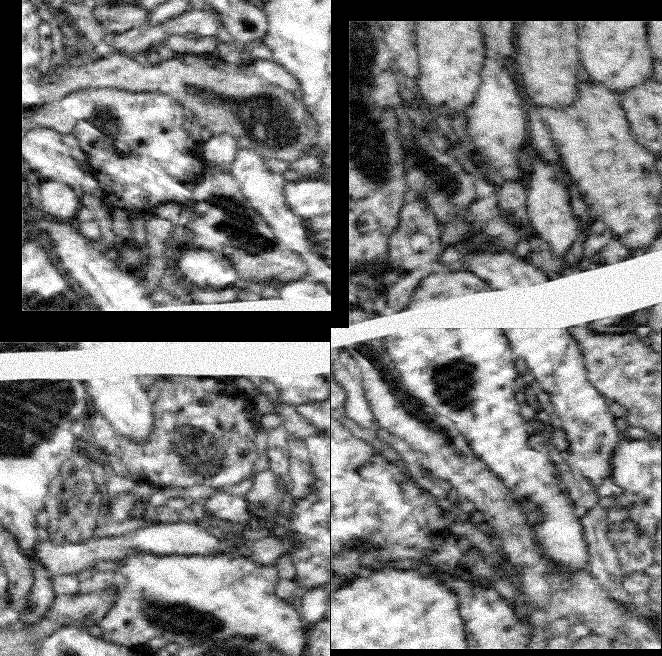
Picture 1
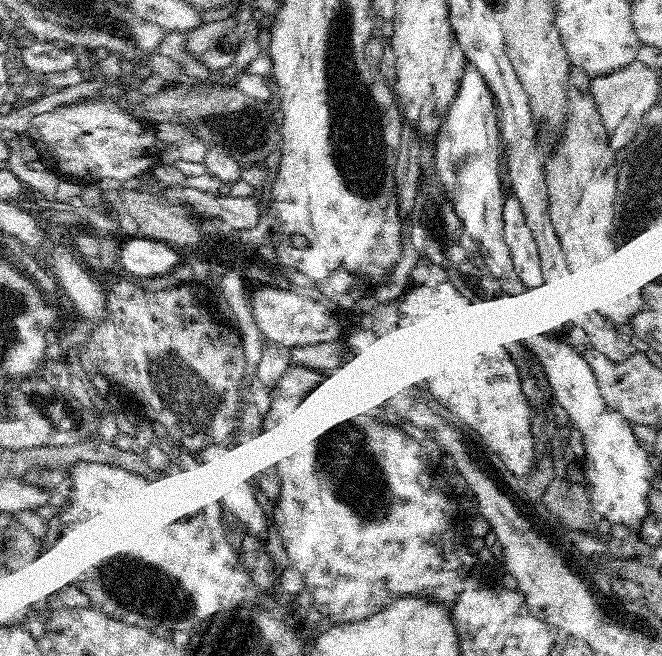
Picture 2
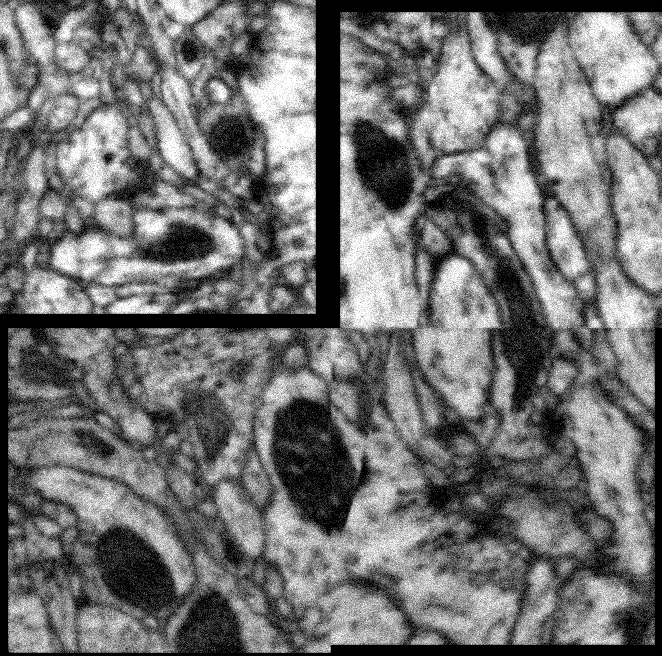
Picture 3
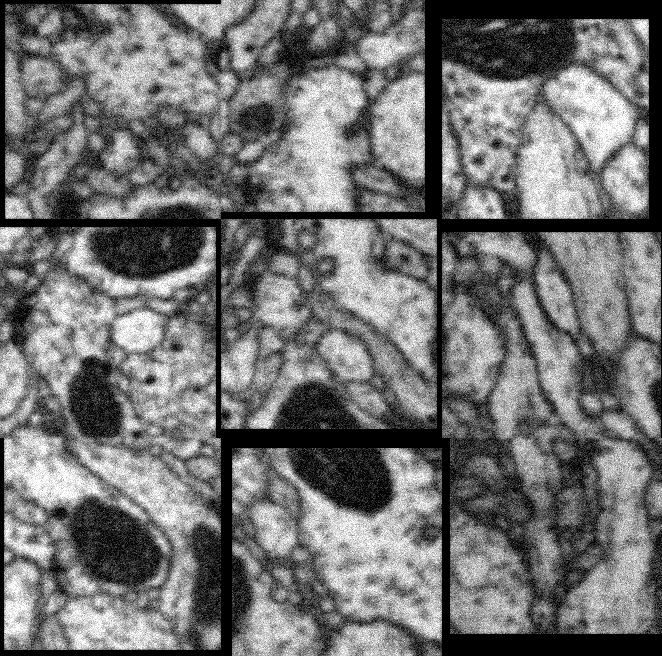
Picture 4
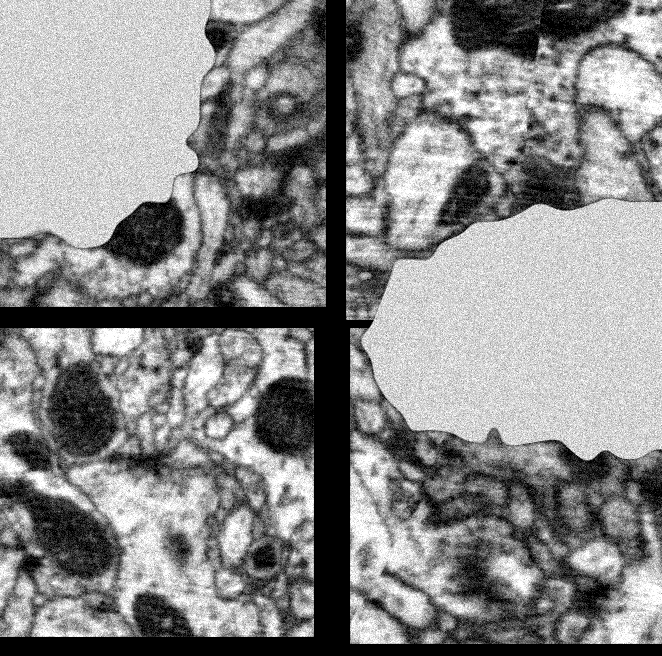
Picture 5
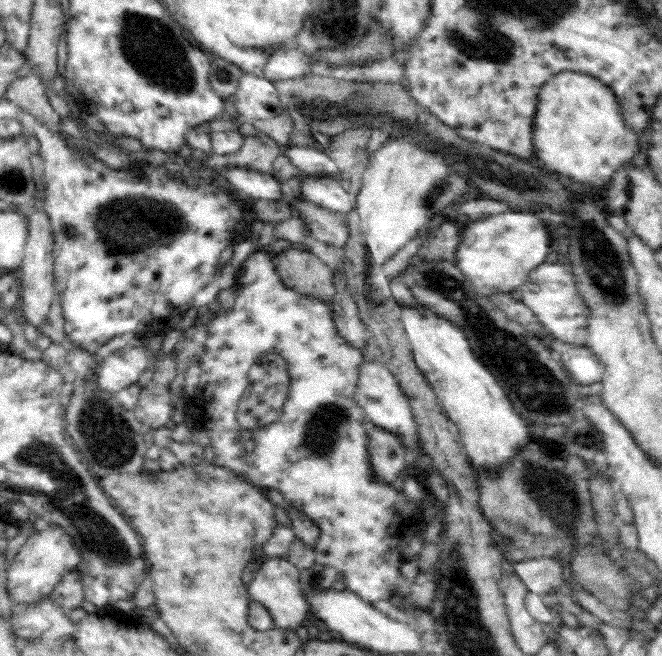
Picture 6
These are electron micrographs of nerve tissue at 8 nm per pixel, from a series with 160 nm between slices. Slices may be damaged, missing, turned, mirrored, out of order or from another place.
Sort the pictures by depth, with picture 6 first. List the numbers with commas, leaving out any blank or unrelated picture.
6, 5, 4, 3, 2, 1

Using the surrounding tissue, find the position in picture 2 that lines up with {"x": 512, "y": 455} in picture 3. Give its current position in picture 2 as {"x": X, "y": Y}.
{"x": 535, "y": 492}

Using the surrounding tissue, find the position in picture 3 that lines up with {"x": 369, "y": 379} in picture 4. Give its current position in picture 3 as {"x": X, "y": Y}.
{"x": 356, "y": 396}

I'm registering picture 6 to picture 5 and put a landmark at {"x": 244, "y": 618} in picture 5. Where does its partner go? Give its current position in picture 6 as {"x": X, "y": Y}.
{"x": 288, "y": 644}

